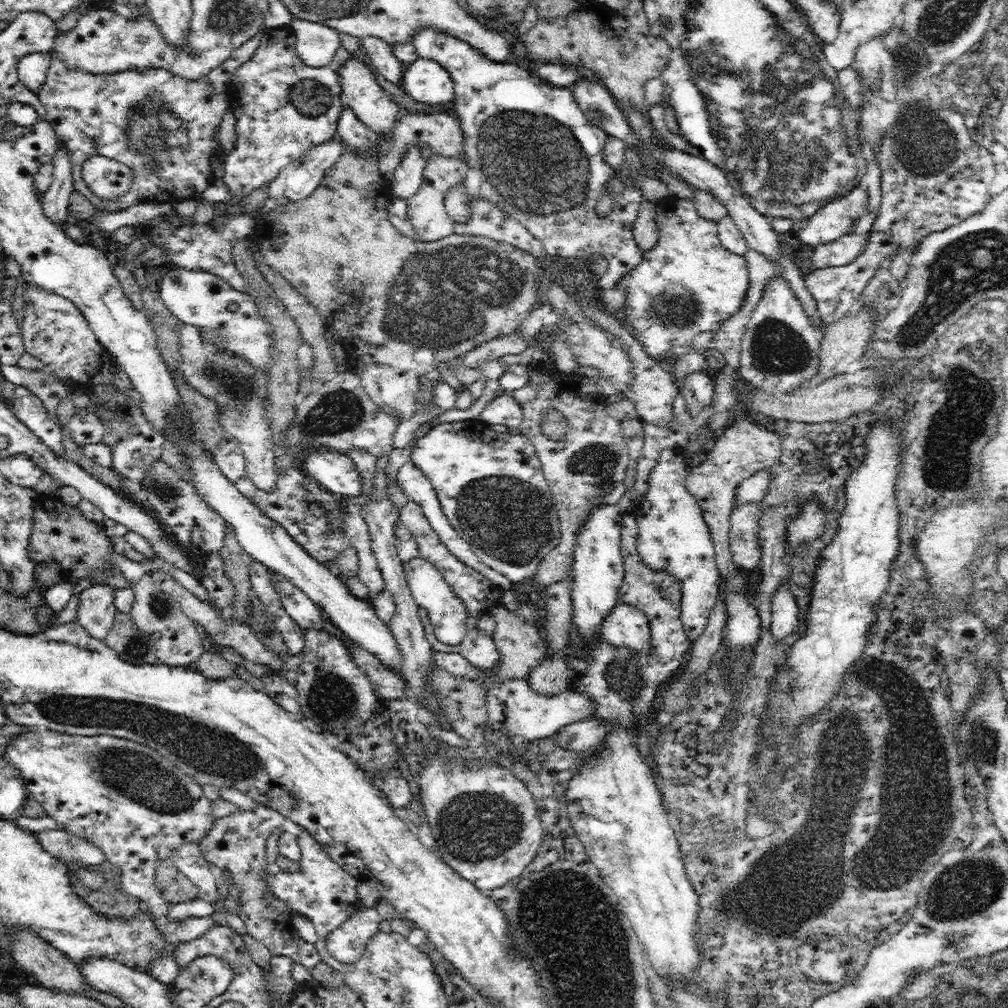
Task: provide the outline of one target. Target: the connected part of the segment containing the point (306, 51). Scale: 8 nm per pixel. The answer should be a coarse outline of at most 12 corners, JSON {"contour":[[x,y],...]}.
{"contour":[[292,20],[296,52],[307,67],[325,67],[340,31]]}

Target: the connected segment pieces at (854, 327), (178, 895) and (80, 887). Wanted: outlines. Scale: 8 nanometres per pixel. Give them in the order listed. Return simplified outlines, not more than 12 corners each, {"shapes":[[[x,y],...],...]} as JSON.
{"shapes":[[[864,305],[822,329],[820,368],[848,372],[864,355],[876,313]],[[158,861],[156,888],[166,903],[198,898],[197,886],[172,862]],[[108,862],[84,866],[104,877],[90,889],[66,863],[72,889],[97,914],[128,920],[140,912],[139,898],[120,887],[121,868]]]}

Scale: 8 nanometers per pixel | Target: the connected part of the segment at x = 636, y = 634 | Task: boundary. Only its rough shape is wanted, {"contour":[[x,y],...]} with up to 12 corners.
{"contour":[[618,602],[600,636],[634,654],[648,652],[650,621]]}

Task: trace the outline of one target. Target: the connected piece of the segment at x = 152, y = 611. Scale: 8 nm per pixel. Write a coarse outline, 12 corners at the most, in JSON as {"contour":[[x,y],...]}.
{"contour":[[148,572],[133,584],[132,621],[166,667],[205,651],[175,598]]}

